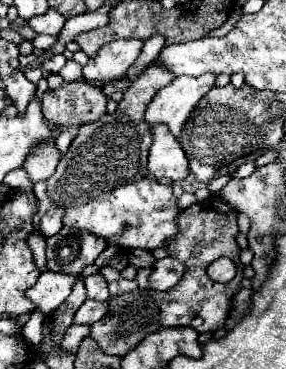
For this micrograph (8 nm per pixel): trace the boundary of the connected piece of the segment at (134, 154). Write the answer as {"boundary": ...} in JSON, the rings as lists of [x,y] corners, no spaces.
{"boundary":[[[151,63],[143,75],[123,93],[123,101],[113,115],[103,115],[101,119],[79,127],[79,133],[73,139],[73,147],[69,147],[65,157],[59,161],[55,175],[51,175],[47,181],[47,195],[55,205],[67,209],[79,203],[87,203],[105,191],[135,179],[143,179],[147,175],[147,153],[153,137],[147,129],[143,113],[161,87],[169,85],[173,79],[175,75],[171,75],[167,67]]]}

